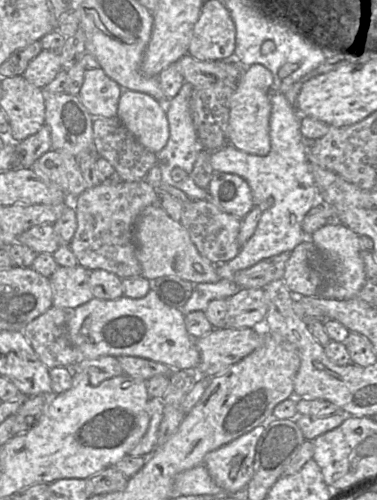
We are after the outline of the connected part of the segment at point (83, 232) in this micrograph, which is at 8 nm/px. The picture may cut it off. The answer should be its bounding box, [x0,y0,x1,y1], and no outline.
[68,179,159,279]

